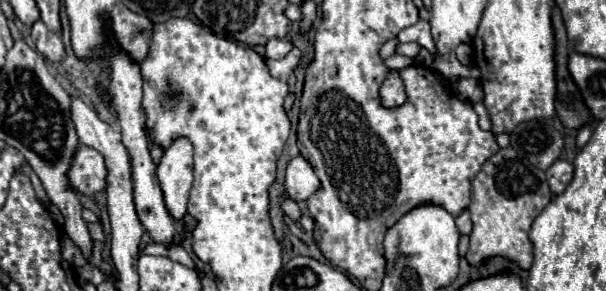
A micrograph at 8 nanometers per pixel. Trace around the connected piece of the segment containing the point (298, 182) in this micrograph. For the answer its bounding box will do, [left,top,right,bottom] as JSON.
[284,155,320,203]

